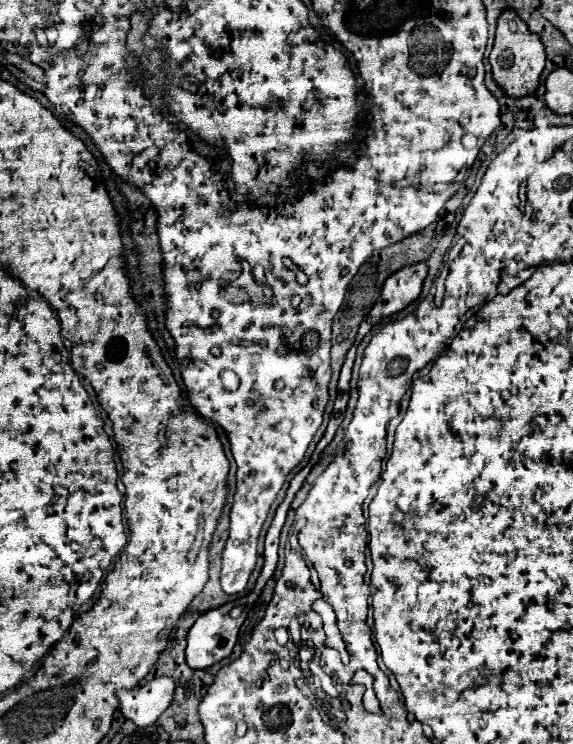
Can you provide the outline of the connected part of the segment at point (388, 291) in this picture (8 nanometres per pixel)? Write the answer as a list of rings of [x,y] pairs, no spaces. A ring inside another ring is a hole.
[[[414,263],[414,265],[402,267],[400,271],[392,273],[382,287],[380,303],[374,305],[370,311],[372,321],[390,317],[390,315],[402,311],[406,305],[410,305],[420,295],[426,273],[428,273],[426,263]]]

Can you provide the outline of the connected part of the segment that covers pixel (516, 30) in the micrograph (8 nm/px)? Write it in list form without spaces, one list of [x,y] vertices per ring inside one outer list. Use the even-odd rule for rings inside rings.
[[[504,11],[498,29],[496,29],[496,41],[490,53],[490,65],[492,65],[492,77],[498,83],[498,87],[512,99],[520,99],[526,95],[536,93],[538,81],[544,69],[544,45],[538,35],[530,33],[526,23],[512,11]]]

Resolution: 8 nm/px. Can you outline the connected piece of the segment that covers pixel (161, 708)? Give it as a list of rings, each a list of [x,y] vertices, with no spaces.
[[[156,677],[132,691],[120,691],[120,711],[138,727],[152,725],[172,703],[174,687],[172,677]]]

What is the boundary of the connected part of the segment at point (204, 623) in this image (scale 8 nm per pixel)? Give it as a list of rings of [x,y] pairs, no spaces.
[[[226,603],[218,609],[212,609],[204,615],[198,617],[198,621],[190,627],[188,631],[188,647],[186,647],[186,663],[188,667],[192,669],[208,669],[212,667],[214,663],[222,661],[224,657],[228,657],[236,645],[236,639],[238,639],[238,631],[246,619],[246,613],[242,613],[242,617],[238,619],[232,619],[228,613],[230,609],[234,607],[236,603]]]

